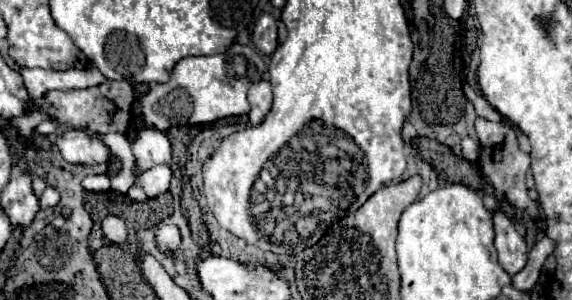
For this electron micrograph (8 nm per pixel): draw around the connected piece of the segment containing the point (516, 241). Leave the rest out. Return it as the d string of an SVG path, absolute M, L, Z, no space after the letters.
M504 213L494 215L494 231L500 265L510 275L520 273L528 263L528 247L524 237L516 231L514 223Z

